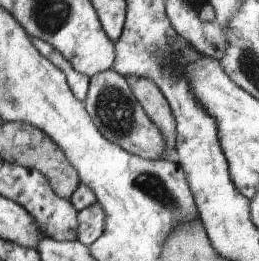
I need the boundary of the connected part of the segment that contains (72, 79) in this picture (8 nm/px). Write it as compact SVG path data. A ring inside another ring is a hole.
M31 36L30 40L32 40L35 47L39 49L39 51L43 53L43 55L47 57L56 68L64 73L70 91L72 91L78 100L84 102L89 89L89 76L78 72L70 64L70 61L66 60L65 56L62 56L60 52L45 40L35 38L35 36Z

